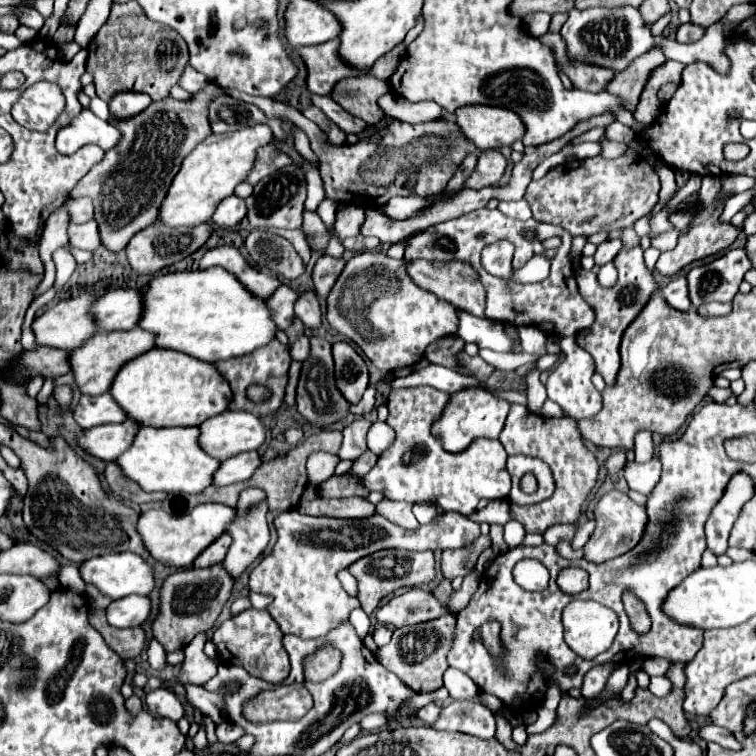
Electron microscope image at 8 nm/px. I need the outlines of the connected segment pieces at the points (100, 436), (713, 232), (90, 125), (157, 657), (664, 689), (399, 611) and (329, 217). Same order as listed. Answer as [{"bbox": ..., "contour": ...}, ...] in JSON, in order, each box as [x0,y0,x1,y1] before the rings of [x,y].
[{"bbox":[78,419,138,461],"contour":[[[126,419],[118,425],[100,425],[84,429],[78,435],[78,447],[88,455],[102,461],[116,461],[134,441],[138,425],[132,419]]]},{"bbox":[656,201,738,277],"contour":[[[716,201],[714,205],[710,205],[710,207],[706,207],[706,209],[700,209],[700,211],[696,213],[696,217],[692,219],[692,229],[690,229],[690,233],[678,239],[676,249],[664,251],[664,253],[660,255],[660,259],[658,259],[658,263],[656,263],[656,271],[658,271],[660,275],[664,275],[664,277],[674,277],[674,275],[678,275],[686,265],[690,265],[690,263],[694,263],[694,261],[700,261],[700,259],[706,259],[706,257],[710,257],[710,255],[716,255],[716,253],[724,251],[726,247],[730,247],[730,245],[734,243],[734,239],[738,237],[738,229],[732,227],[730,223],[720,225],[720,223],[718,223],[718,215],[720,215],[720,213],[722,213],[722,205],[718,205],[718,201]]]},{"bbox":[56,109,120,155],"contour":[[[84,109],[72,123],[58,129],[56,149],[64,155],[76,153],[80,147],[88,143],[96,143],[102,149],[112,149],[120,139],[120,131],[112,127],[108,121],[94,117],[88,109]]]},{"bbox":[148,639,166,669],"contour":[[[150,639],[150,643],[148,643],[148,661],[150,661],[152,669],[164,669],[166,651],[156,639]]]},{"bbox":[648,677,670,697],"contour":[[[650,677],[650,687],[648,687],[656,697],[664,697],[670,691],[670,681],[666,677]]]},{"bbox":[376,587,448,627],"contour":[[[416,587],[402,595],[394,595],[384,607],[376,611],[378,621],[392,623],[394,627],[424,623],[446,615],[448,609],[428,591]]]},{"bbox":[317,198,339,225],"contour":[[[325,198],[320,203],[317,209],[317,213],[322,219],[322,221],[326,223],[326,225],[332,225],[332,223],[334,223],[335,214],[336,214],[338,205],[339,205],[338,201],[337,201],[337,206],[336,206],[336,203],[334,201],[327,198]]]}]

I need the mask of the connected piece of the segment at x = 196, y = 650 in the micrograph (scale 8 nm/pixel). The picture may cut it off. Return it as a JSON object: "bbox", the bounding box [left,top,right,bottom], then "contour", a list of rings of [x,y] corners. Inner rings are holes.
{"bbox":[170,633,218,685],"contour":[[[200,633],[192,639],[192,643],[184,649],[184,653],[186,653],[186,659],[184,659],[184,663],[182,663],[182,671],[180,671],[180,675],[176,677],[176,679],[172,679],[170,683],[194,683],[194,685],[204,685],[206,681],[210,681],[214,675],[216,675],[216,667],[218,667],[218,661],[216,661],[216,657],[209,658],[204,655],[204,651],[202,651],[202,647],[204,647],[204,643],[200,645],[198,643],[198,637],[200,637]]]}

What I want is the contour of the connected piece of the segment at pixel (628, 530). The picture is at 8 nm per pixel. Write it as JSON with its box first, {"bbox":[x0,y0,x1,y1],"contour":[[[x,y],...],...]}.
{"bbox":[582,491,648,563],"contour":[[[608,491],[602,495],[600,505],[594,509],[594,519],[596,519],[596,531],[594,535],[588,537],[586,545],[582,547],[584,559],[592,563],[604,563],[608,559],[628,553],[640,541],[644,525],[648,521],[645,508],[642,509],[638,503],[630,501],[626,493],[620,493],[620,491]]]}

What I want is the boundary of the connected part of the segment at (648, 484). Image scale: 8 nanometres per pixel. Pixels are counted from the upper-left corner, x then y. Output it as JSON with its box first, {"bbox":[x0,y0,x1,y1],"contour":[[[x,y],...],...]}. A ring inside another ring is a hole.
{"bbox":[624,459,662,496],"contour":[[[650,459],[648,463],[628,461],[628,465],[624,467],[624,477],[630,489],[648,496],[660,479],[660,471],[662,467],[658,459]],[[628,467],[630,471],[626,471]]]}

